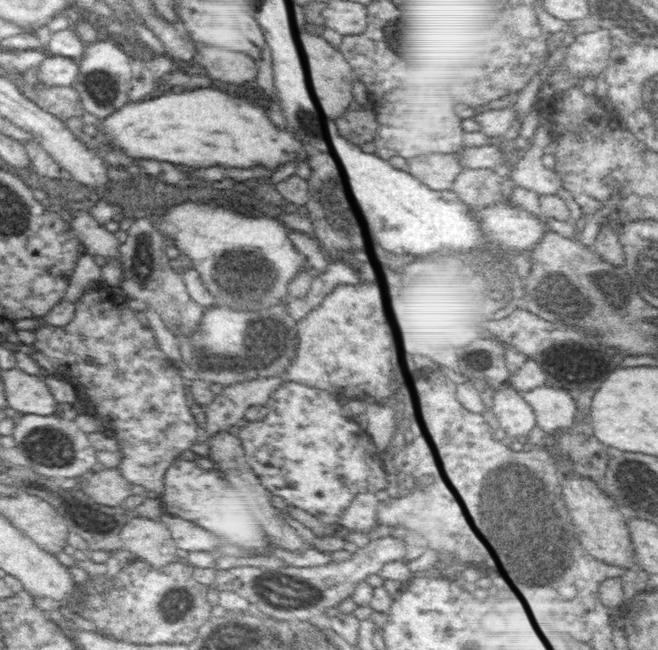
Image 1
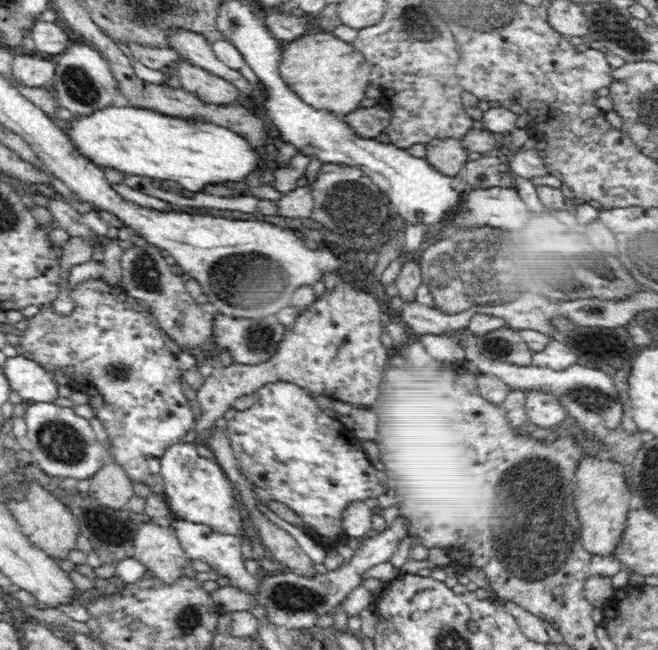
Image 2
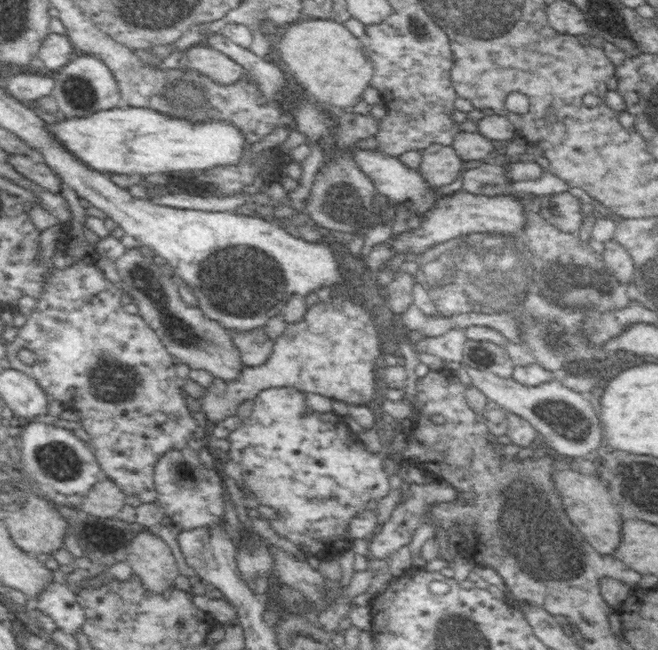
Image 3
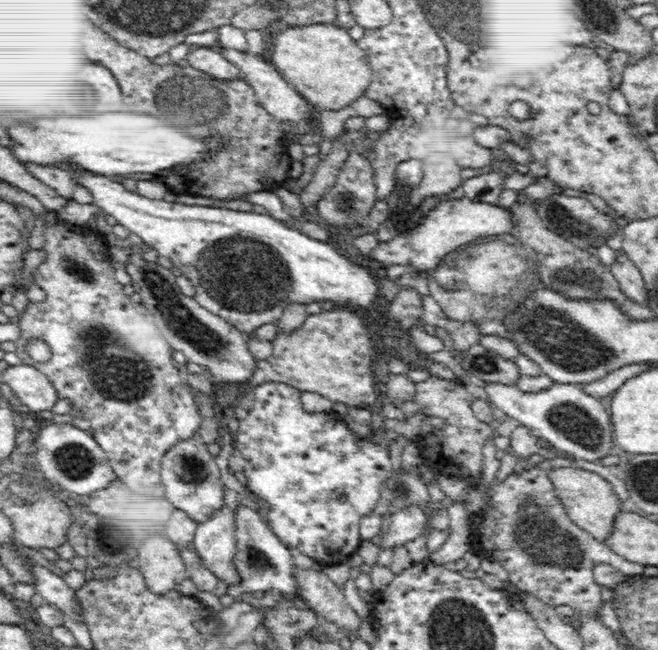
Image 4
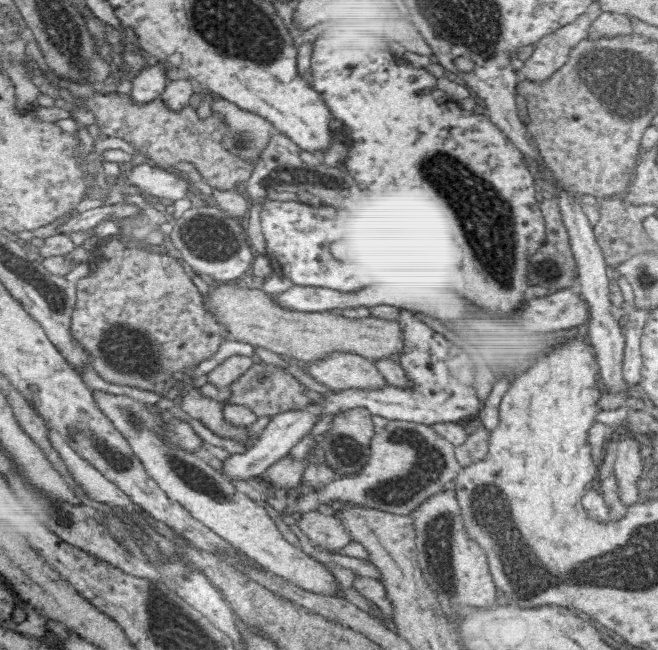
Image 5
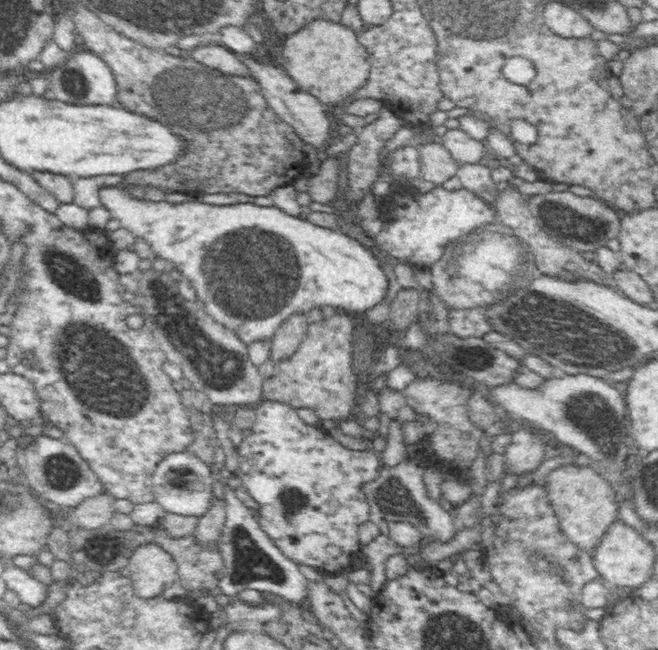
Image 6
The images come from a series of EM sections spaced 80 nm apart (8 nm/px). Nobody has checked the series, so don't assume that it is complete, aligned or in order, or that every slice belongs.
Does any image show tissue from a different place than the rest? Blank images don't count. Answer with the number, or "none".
5

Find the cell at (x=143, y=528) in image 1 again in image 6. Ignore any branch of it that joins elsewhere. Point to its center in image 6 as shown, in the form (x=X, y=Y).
(x=152, y=571)

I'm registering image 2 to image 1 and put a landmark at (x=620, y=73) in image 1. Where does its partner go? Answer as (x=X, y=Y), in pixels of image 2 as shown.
(x=619, y=87)

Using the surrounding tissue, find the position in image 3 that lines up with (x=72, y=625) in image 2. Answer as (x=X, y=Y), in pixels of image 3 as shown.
(x=63, y=624)

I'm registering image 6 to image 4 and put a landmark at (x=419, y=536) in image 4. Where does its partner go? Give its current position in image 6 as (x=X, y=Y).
(x=414, y=544)

